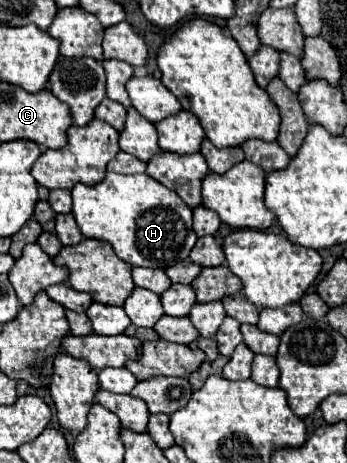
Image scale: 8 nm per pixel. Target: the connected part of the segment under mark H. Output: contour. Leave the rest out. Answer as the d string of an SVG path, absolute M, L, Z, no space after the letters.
M106 173L104 179L96 185L76 183L72 187L72 213L84 237L102 239L110 243L116 255L134 267L138 265L138 267L166 269L172 263L180 263L188 259L188 253L196 243L196 233L192 229L192 209L184 201L180 201L180 197L174 191L152 181L152 177L148 177L146 173L138 173L138 175Z

